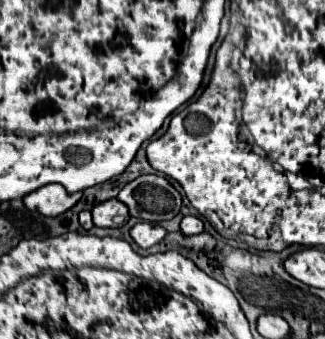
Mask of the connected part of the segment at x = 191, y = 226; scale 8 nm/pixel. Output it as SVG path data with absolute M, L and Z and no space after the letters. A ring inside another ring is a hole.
M184 216L182 218L182 224L180 224L180 230L186 234L186 236L194 236L194 234L202 234L204 232L204 224L200 218L196 216Z

